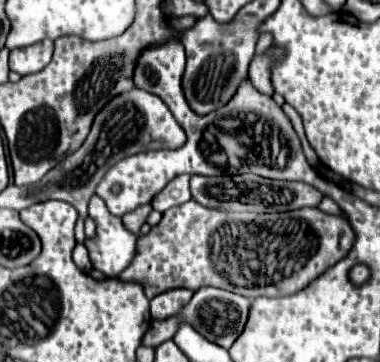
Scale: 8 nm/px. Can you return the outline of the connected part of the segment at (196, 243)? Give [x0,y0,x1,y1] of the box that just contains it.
[118,200,354,300]

